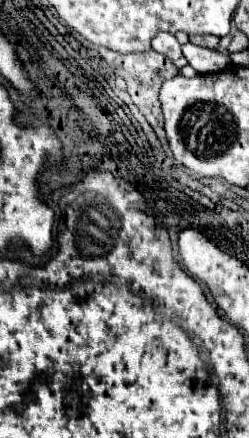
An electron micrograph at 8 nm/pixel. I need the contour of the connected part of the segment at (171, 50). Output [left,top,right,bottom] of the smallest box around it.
[152,32,182,60]

